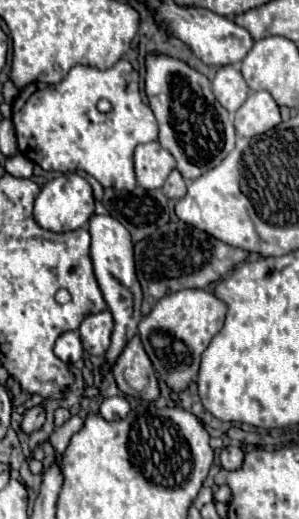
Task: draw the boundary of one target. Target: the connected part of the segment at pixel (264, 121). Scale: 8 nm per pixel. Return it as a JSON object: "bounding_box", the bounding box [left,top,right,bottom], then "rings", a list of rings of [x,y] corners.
{"bounding_box":[234,92,280,138],"rings":[[[252,92],[236,112],[234,128],[238,136],[252,138],[280,124],[280,110],[268,92]]]}

